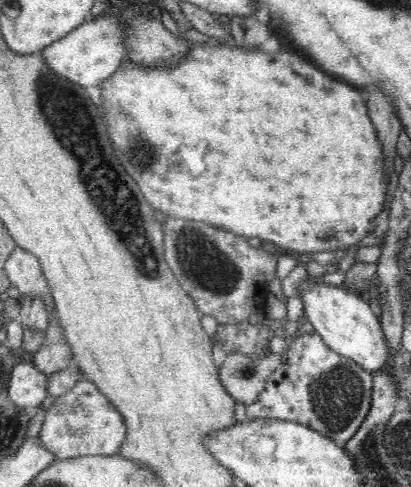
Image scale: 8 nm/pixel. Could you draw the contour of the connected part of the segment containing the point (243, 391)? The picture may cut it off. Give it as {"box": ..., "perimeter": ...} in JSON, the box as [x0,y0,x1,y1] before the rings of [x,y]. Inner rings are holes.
{"box":[217,352,283,406],"perimeter":[[[273,352],[257,359],[243,353],[227,353],[217,371],[225,391],[236,403],[249,406],[259,400],[275,368],[283,362],[281,355]]]}

